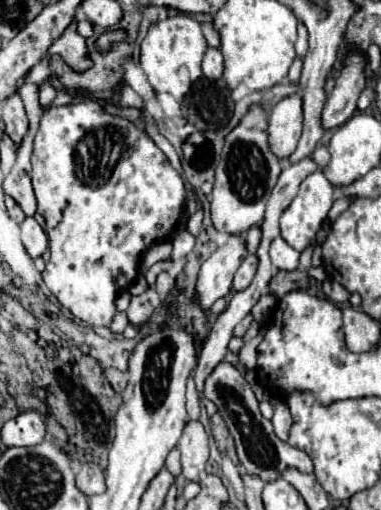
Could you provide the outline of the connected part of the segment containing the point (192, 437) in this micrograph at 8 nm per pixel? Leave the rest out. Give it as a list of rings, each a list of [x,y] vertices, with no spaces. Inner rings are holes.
[[[199,421],[187,423],[187,427],[179,439],[179,451],[181,451],[183,477],[187,481],[197,483],[205,475],[205,465],[209,459],[207,433]]]

